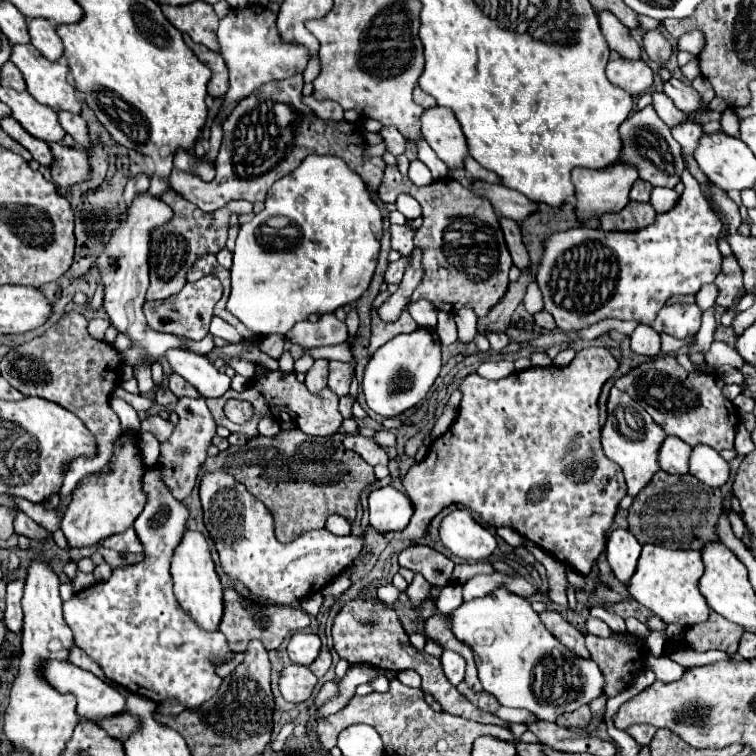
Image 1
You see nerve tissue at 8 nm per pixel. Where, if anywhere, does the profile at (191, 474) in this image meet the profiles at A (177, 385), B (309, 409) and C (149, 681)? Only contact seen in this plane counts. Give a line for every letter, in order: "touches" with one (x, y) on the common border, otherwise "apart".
A: touches (189, 396)
B: touches (213, 418)
C: touches (166, 486)

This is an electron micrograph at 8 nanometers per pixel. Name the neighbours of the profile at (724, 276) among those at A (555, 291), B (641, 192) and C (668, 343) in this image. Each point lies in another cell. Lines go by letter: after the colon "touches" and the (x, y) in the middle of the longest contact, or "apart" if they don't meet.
A: touches (720, 269)
B: apart
C: apart

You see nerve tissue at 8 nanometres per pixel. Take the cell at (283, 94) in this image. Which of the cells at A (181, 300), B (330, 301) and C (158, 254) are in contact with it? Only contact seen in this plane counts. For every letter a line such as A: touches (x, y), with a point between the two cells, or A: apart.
A: apart
B: touches (321, 154)
C: touches (215, 209)

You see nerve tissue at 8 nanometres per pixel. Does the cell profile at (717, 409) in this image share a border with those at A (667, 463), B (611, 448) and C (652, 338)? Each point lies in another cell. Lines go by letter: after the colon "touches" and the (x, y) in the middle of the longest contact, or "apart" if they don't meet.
A: touches (680, 439)
B: touches (642, 407)
C: touches (652, 358)

